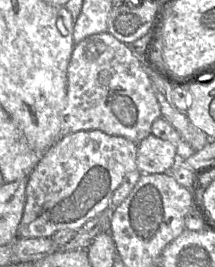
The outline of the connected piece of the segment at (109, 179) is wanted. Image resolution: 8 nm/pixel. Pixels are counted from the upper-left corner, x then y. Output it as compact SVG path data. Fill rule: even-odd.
M82 130L61 137L41 156L28 176L23 214L17 228L18 238L48 238L59 230L78 230L86 221L111 206L111 196L125 175L137 170L136 159L136 143L100 130Z

